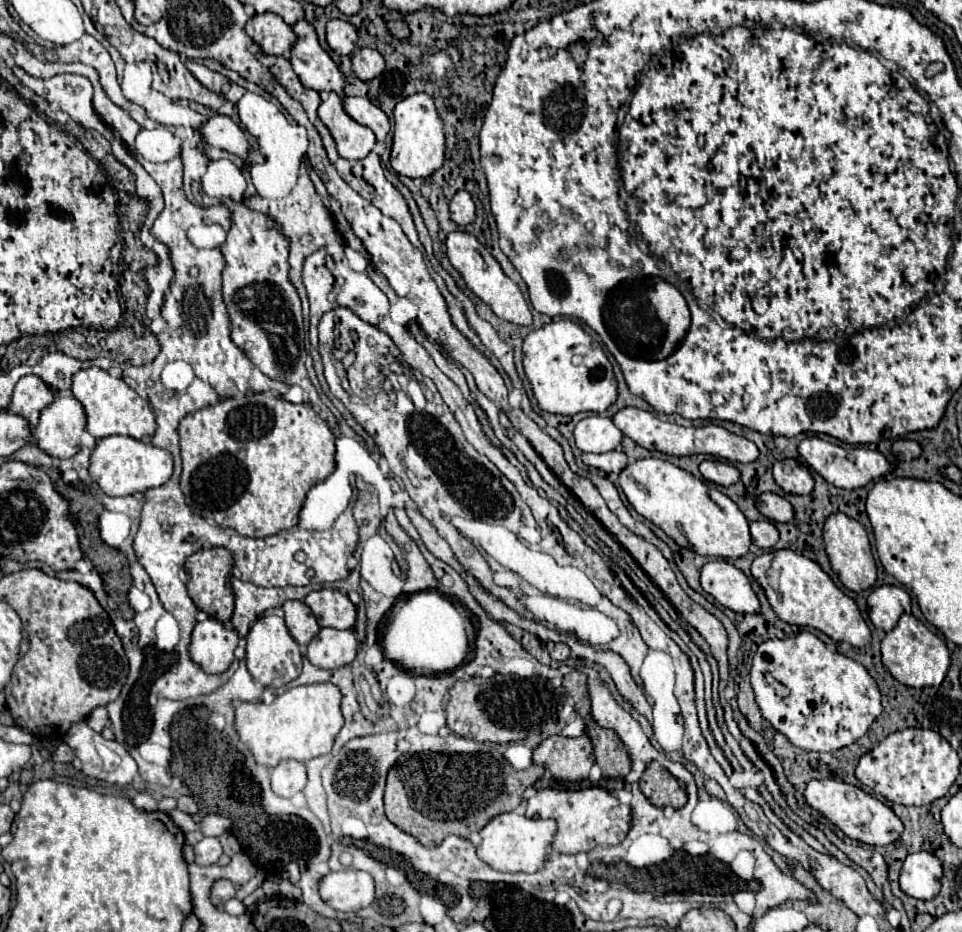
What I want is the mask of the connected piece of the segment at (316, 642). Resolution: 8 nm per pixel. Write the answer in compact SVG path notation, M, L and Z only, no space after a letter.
M321 628L319 634L307 644L307 658L313 666L323 670L335 670L351 664L357 656L359 642L353 630Z

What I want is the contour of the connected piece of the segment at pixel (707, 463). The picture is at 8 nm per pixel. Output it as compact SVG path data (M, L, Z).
M703 460L699 464L699 472L705 480L719 484L719 486L731 486L739 480L739 472L735 466L723 462L723 460Z

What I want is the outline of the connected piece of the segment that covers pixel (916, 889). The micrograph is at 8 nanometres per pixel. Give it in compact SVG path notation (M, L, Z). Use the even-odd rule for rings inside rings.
M915 852L903 862L899 886L911 898L933 900L941 890L941 876L943 868L937 856L929 852Z

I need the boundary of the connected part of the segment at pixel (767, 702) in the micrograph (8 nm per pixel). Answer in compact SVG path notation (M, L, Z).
M801 632L795 638L787 640L767 640L763 642L751 666L751 686L755 692L755 700L759 704L761 716L783 736L789 738L801 750L813 752L833 752L857 742L873 724L873 720L881 714L881 694L875 680L869 672L851 658L841 656L839 652L831 652L817 636L811 632Z

